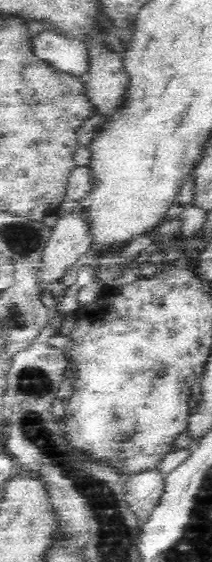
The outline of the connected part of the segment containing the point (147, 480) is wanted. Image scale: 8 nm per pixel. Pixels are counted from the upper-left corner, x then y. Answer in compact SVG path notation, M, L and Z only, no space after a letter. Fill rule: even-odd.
M145 468L140 473L128 476L125 485L125 500L134 515L141 521L148 519L158 505L163 492L162 475L158 469Z

